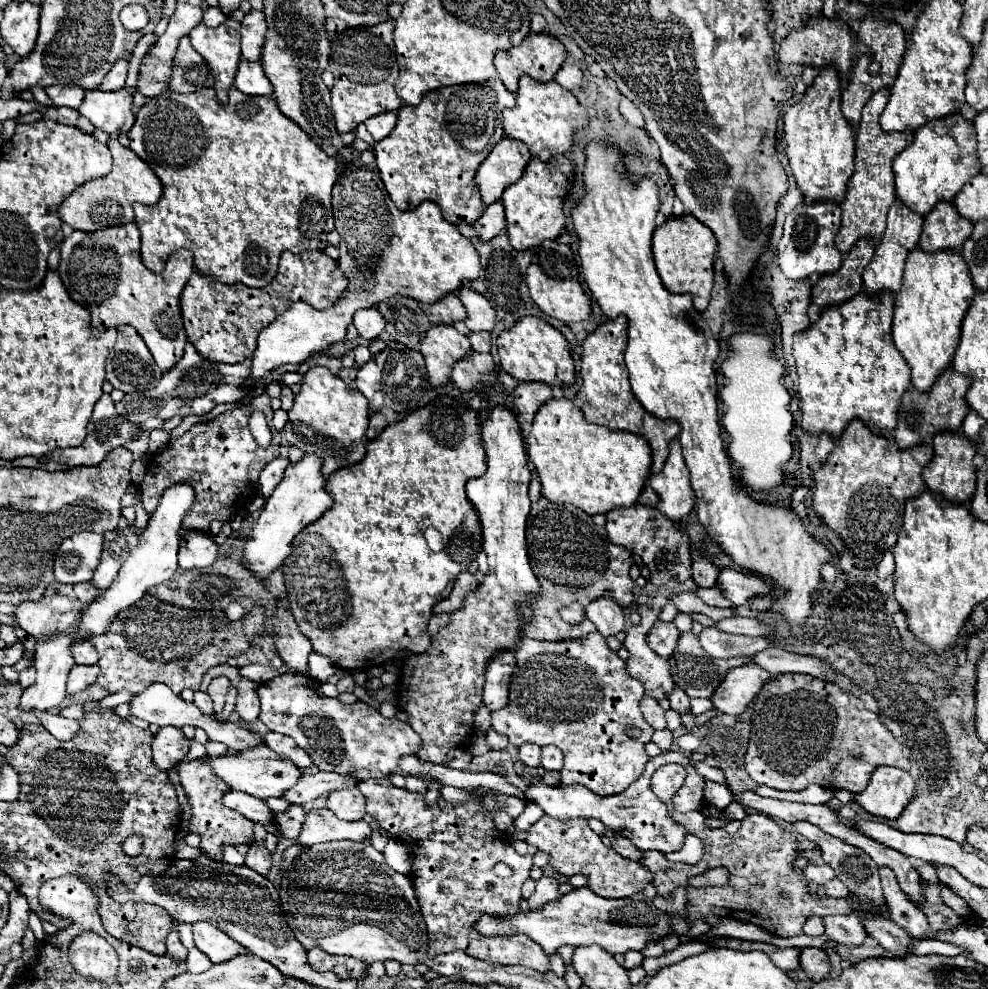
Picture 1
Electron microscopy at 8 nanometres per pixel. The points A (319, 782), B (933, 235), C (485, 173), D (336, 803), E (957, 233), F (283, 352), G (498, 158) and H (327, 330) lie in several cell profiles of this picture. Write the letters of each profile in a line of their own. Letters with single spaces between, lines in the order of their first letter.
A
B E
C G
D
F H

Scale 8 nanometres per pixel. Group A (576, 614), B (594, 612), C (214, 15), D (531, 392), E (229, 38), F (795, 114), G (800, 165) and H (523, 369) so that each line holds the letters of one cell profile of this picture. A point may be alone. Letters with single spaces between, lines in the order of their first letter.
A
B
C
D
E
F G
H

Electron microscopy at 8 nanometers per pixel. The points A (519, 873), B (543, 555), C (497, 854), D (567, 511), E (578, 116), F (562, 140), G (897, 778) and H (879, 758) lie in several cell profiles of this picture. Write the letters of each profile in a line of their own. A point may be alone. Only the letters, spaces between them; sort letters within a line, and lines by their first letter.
A C
B D
E F
G
H

